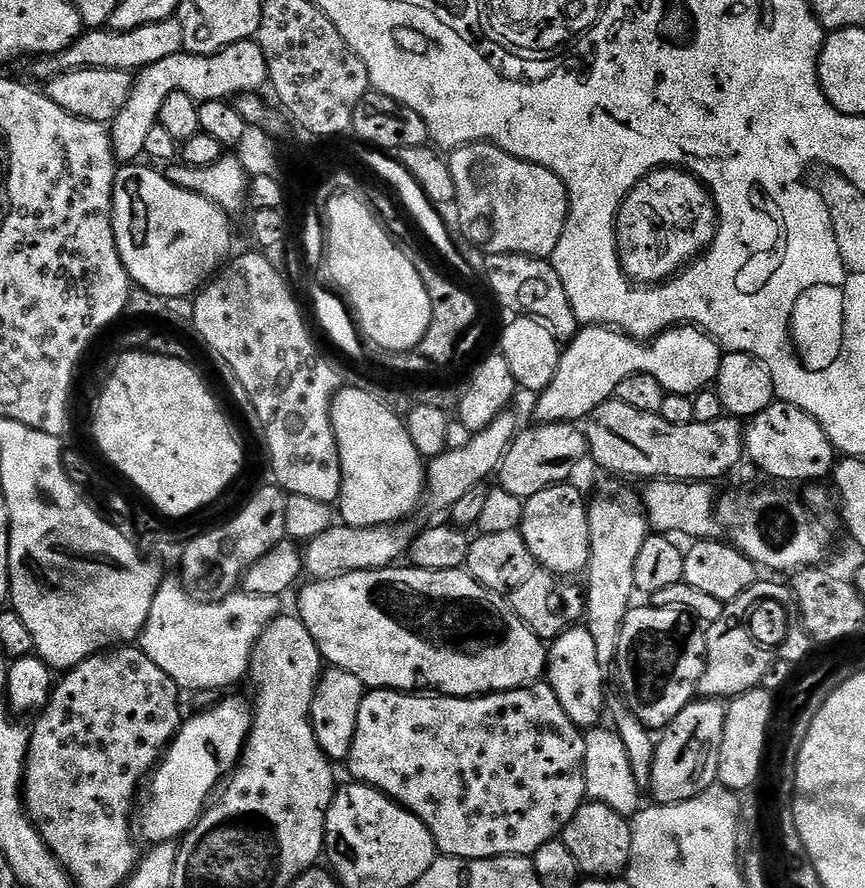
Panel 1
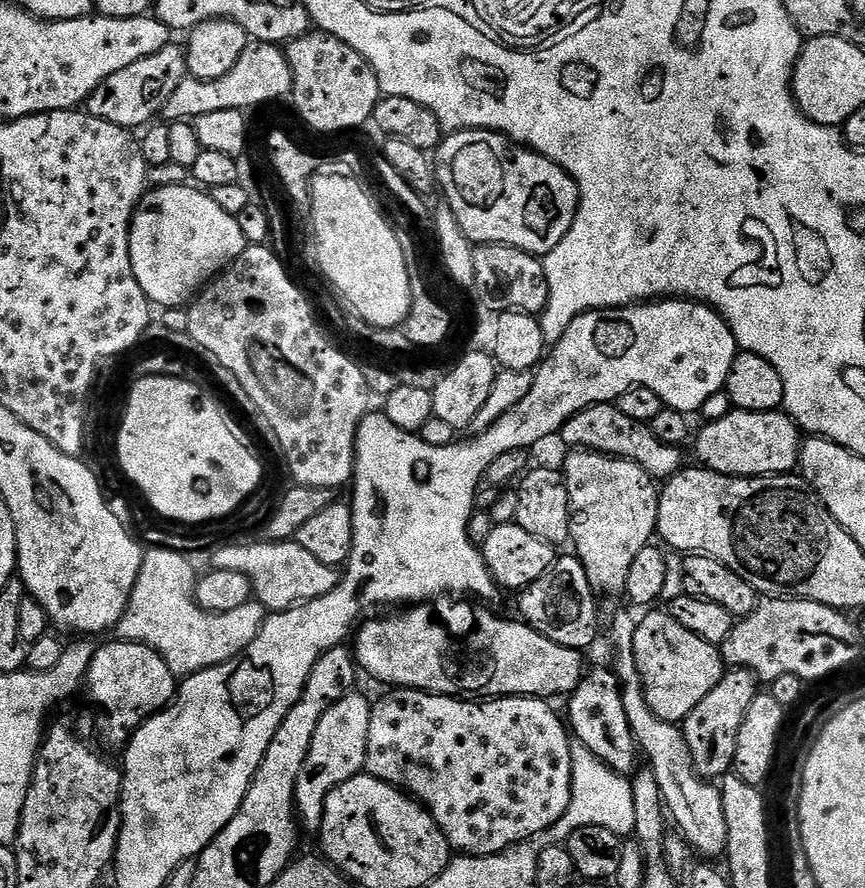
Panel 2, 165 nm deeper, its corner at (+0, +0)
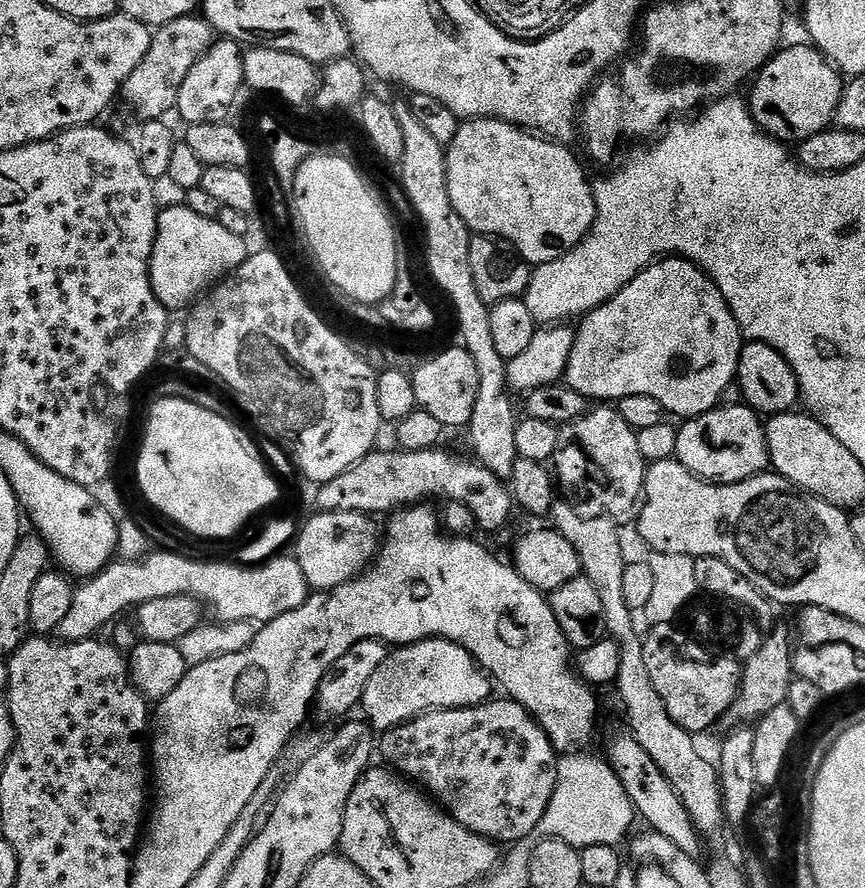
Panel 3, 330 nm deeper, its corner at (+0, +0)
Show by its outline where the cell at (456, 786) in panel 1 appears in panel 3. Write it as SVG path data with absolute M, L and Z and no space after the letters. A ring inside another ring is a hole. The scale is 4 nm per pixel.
M496 699L473 708L439 708L437 712L415 716L383 733L381 740L384 741L381 744L379 741L378 748L384 751L387 763L399 775L419 785L448 815L466 826L466 830L494 840L497 845L511 846L531 835L538 822L542 822L542 814L546 814L546 806L554 798L558 753L536 717L517 700Z

